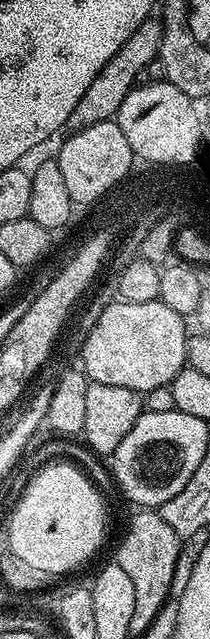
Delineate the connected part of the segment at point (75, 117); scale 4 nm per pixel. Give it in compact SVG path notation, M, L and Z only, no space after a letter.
M150 16L142 24L138 24L138 28L130 36L130 40L126 40L126 44L122 44L122 48L118 48L118 52L114 52L114 56L110 56L110 60L106 60L106 68L102 68L102 72L98 72L98 76L94 76L90 88L86 88L82 100L78 100L74 112L70 112L67 129L75 132L82 128L90 128L90 124L113 121L117 112L122 108L122 100L126 100L126 96L137 85L146 66L157 58L160 39L161 25L158 18Z

